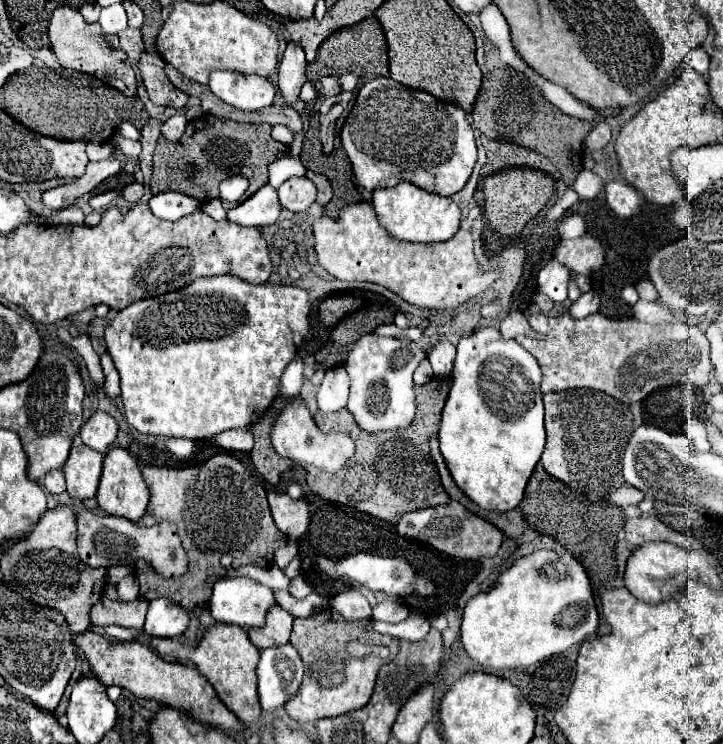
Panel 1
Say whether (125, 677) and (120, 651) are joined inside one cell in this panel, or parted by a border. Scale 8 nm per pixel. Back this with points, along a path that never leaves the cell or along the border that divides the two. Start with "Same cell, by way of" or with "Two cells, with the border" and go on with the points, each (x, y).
Same cell, by way of (118, 664)

